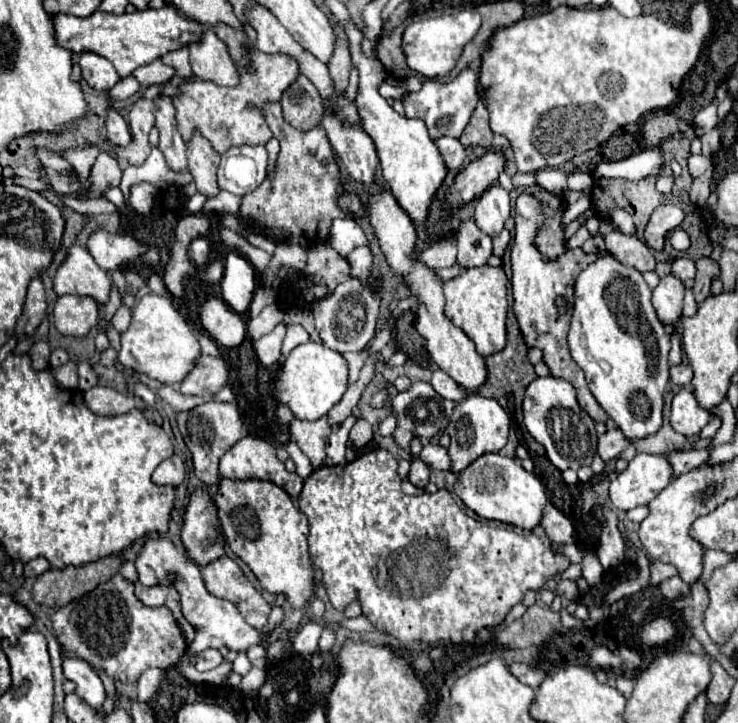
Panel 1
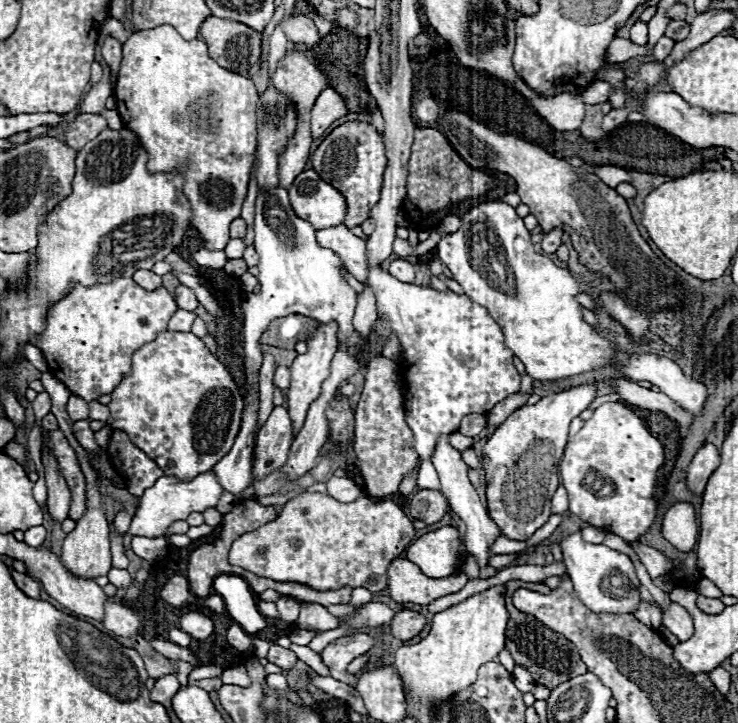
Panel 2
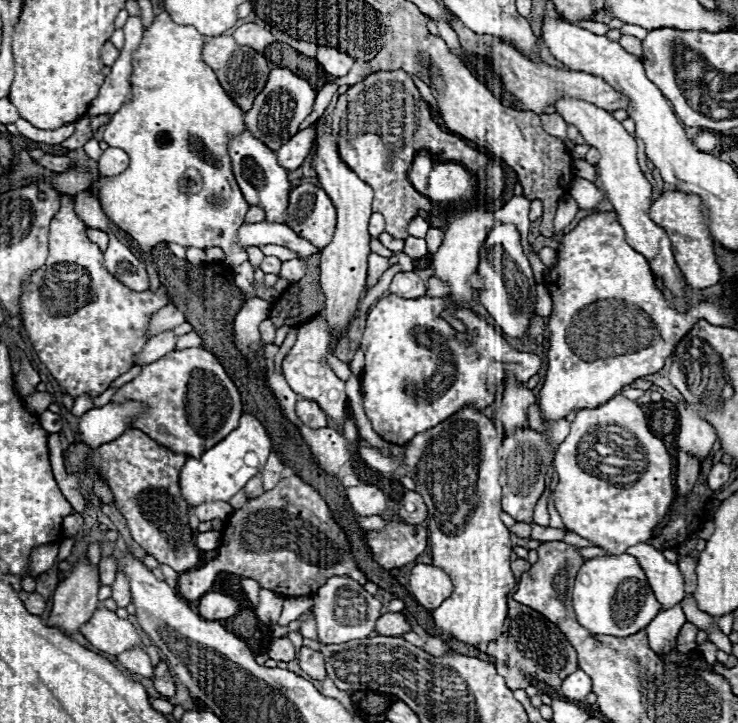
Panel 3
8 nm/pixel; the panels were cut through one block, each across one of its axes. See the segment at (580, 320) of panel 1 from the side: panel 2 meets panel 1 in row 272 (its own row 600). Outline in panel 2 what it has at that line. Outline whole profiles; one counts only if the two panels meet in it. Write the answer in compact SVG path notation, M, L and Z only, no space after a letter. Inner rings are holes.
M580 532L570 534L560 542L564 564L568 568L568 576L578 592L580 602L592 612L608 612L608 614L634 614L640 606L640 580L636 576L632 560L616 552L604 544L588 544L582 540Z

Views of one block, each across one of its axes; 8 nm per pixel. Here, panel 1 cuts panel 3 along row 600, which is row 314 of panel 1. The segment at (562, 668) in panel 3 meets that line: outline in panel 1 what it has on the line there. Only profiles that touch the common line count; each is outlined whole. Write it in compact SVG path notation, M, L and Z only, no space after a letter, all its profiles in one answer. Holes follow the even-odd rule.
M510 310L508 312L508 322L506 322L506 328L508 328L508 344L506 344L506 348L504 350L500 350L500 352L496 352L496 354L492 354L492 356L488 356L486 358L486 362L488 362L488 370L490 370L490 376L488 376L488 382L478 390L482 396L488 396L488 398L492 398L492 400L496 400L498 404L502 404L504 406L504 410L512 416L512 436L510 436L510 442L506 444L506 448L502 450L504 454L508 454L508 456L514 456L514 450L516 450L516 446L518 446L518 438L516 438L516 408L520 408L520 404L522 404L522 396L524 396L524 390L526 390L526 386L536 378L536 374L534 374L534 366L532 366L532 362L528 360L528 346L526 346L526 342L524 342L524 336L522 336L522 330L520 330L520 326L518 326L518 320L516 320L516 316L514 316L514 312Z

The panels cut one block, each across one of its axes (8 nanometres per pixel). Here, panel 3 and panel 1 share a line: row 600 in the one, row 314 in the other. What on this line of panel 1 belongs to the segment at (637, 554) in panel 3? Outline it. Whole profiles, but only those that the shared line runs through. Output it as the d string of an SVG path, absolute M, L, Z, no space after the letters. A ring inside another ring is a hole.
M668 274L666 278L660 280L658 288L652 292L652 304L660 316L660 320L664 324L676 324L678 318L682 316L680 314L680 306L682 306L682 300L684 300L684 282L674 276L674 274Z

